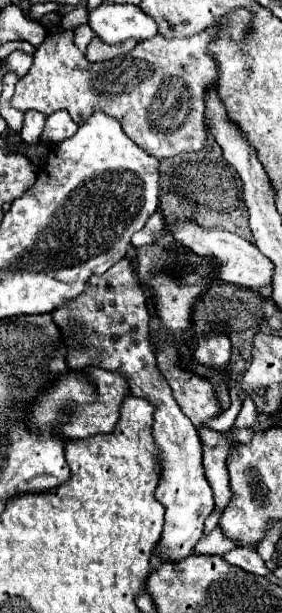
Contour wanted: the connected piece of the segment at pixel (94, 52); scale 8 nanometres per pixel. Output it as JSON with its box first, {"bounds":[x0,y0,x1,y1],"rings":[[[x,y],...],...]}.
{"bounds":[84,37,138,61],"rings":[[[94,37],[94,39],[88,43],[84,55],[86,55],[88,61],[108,61],[108,59],[112,59],[112,57],[116,57],[116,55],[126,55],[126,53],[130,53],[136,43],[138,43],[136,39],[128,39],[128,41],[124,41],[124,43],[106,45],[106,43],[102,43],[102,41],[98,41],[98,39]]]}

